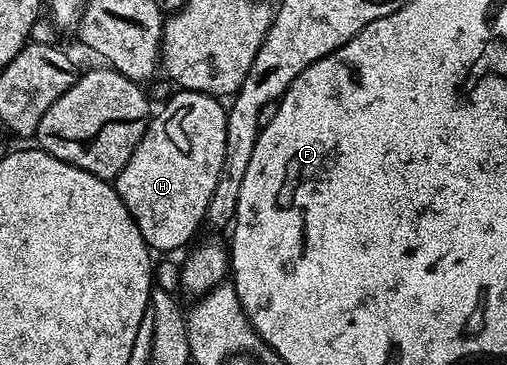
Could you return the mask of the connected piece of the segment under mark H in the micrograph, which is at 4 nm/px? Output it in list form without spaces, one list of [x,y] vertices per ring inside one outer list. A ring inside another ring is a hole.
[[[203,92],[175,93],[165,101],[166,109],[159,116],[151,115],[144,138],[140,138],[132,158],[128,158],[128,166],[113,181],[144,242],[155,253],[162,252],[158,254],[174,254],[177,248],[185,249],[195,239],[224,166],[227,109],[223,101]]]

